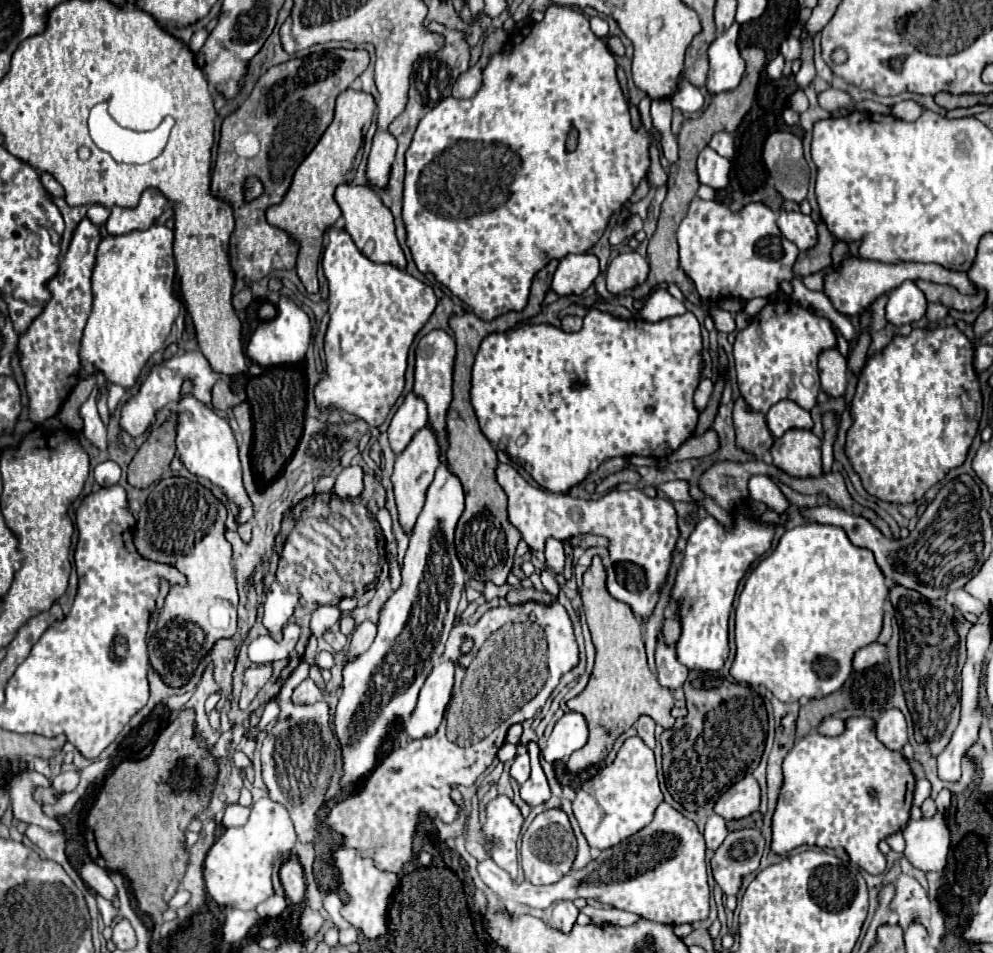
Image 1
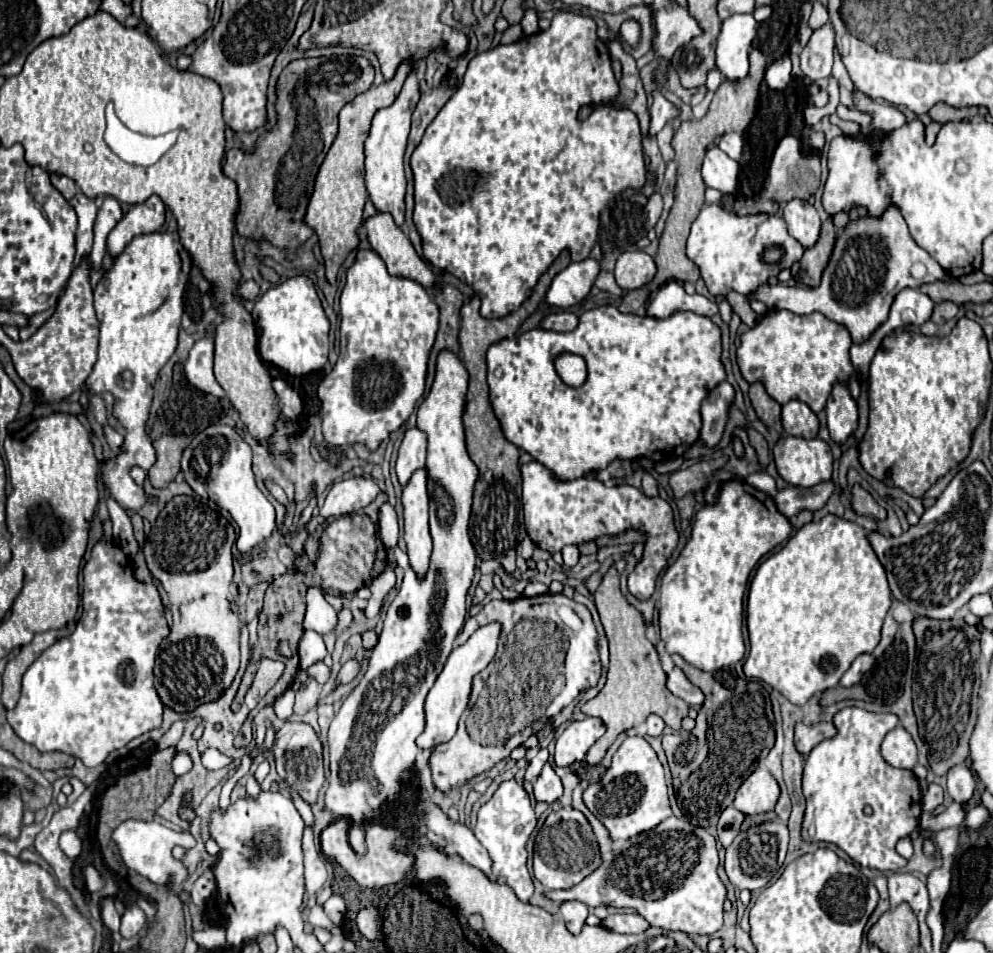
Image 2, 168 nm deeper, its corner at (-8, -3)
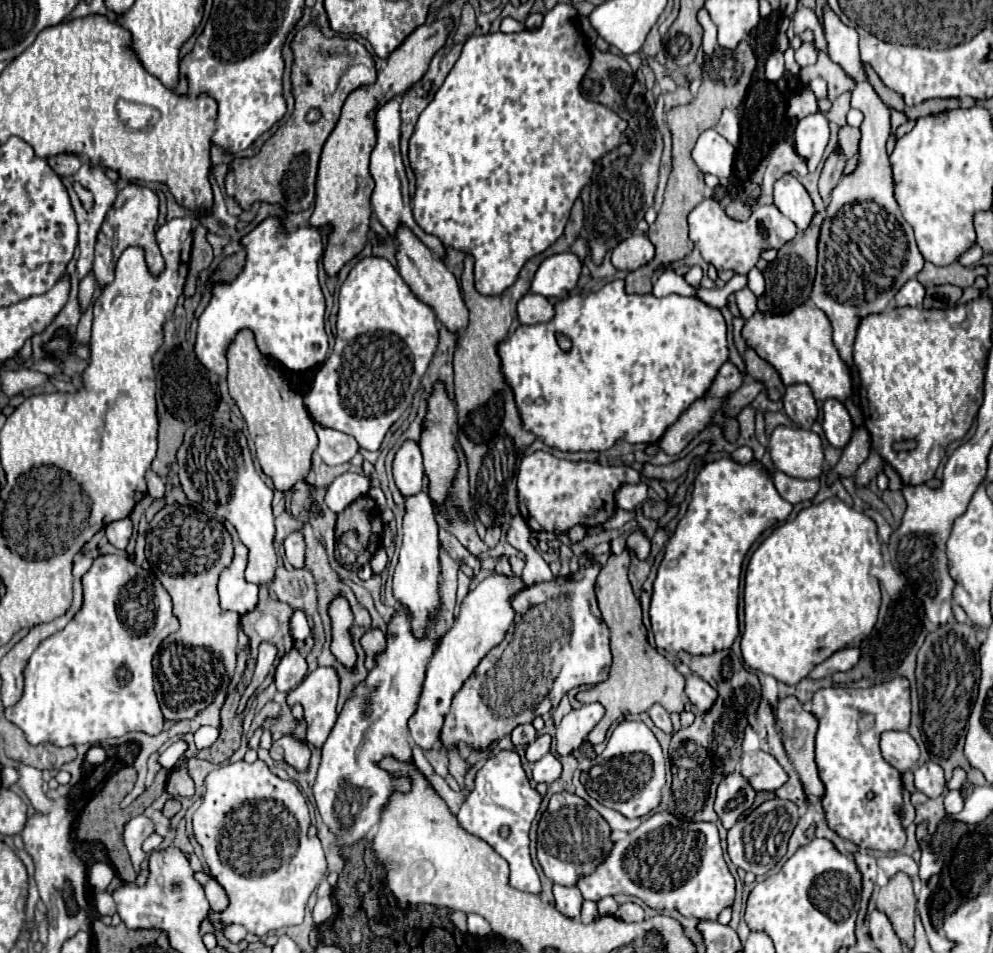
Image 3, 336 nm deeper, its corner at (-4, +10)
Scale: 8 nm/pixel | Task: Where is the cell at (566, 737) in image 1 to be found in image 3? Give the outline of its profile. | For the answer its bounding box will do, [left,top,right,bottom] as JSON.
[555,704,605,756]

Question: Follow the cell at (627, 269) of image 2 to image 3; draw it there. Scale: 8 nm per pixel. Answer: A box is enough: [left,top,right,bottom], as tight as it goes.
[611,234,653,270]

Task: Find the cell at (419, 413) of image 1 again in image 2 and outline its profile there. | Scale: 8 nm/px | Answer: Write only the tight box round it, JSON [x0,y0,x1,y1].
[395,427,427,487]

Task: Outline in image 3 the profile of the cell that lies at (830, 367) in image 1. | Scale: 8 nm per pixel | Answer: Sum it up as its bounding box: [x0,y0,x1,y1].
[823,398,853,448]

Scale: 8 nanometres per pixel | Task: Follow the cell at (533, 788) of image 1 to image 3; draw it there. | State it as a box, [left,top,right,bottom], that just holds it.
[533,752,561,784]

